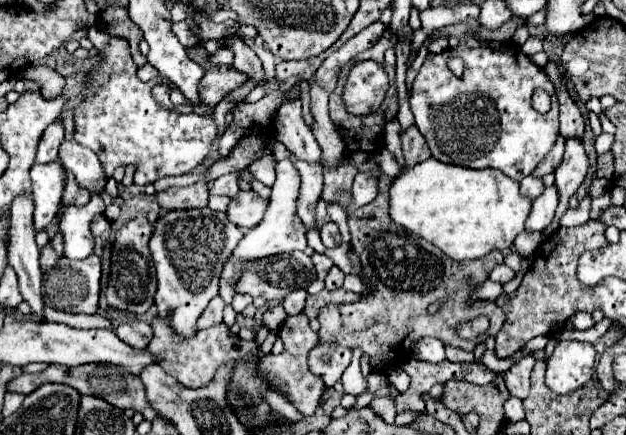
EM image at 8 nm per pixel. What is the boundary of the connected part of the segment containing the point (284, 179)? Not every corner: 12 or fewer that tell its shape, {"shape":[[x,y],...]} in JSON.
{"shape":[[289,158],[261,224],[245,232],[225,262],[219,296],[235,286],[255,260],[307,248],[295,218],[299,174]]}

